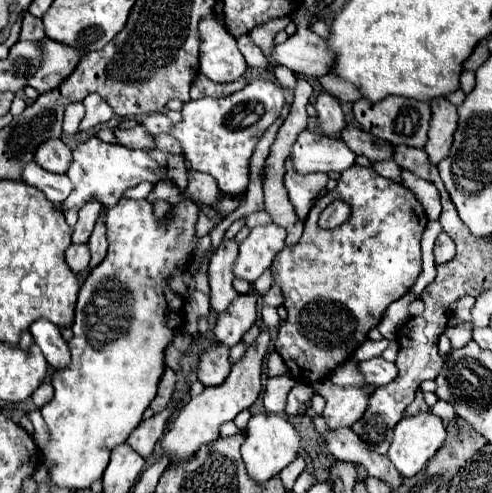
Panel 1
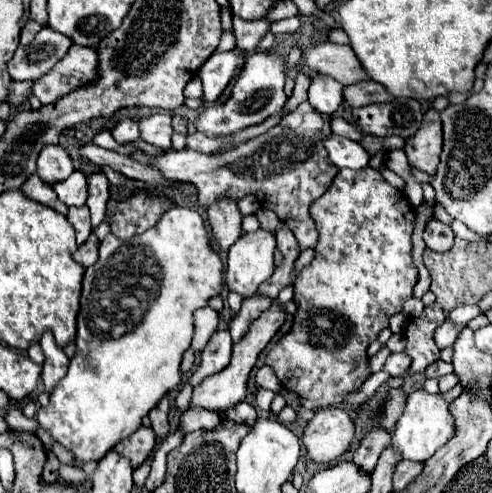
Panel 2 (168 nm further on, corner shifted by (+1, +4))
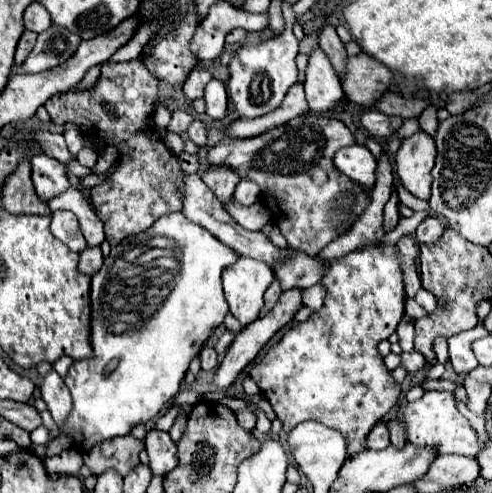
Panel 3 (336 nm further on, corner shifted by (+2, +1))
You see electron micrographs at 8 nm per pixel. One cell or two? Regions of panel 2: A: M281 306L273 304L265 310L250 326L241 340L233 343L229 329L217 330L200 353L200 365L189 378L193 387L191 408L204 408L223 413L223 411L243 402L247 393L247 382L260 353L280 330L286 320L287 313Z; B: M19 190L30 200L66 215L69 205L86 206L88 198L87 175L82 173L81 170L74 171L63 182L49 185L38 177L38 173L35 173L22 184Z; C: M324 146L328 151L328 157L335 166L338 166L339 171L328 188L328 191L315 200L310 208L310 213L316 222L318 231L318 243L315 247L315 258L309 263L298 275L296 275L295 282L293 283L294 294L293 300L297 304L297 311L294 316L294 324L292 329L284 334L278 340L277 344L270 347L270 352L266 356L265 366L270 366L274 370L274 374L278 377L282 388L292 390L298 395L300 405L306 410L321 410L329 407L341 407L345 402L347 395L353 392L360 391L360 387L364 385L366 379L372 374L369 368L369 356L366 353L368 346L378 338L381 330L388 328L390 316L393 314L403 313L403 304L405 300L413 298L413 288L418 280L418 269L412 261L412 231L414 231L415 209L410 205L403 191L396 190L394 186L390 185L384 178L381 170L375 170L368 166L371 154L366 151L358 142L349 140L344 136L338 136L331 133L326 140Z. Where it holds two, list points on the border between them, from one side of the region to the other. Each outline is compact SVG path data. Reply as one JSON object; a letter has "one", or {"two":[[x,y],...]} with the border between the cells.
{"A":{"two":[[233,343],[228,363],[222,369],[207,376],[193,387]]},"B":{"two":[[51,185],[50,187],[57,198],[68,205]]},"C":{"two":[[368,166],[362,169],[347,167],[339,169]]}}

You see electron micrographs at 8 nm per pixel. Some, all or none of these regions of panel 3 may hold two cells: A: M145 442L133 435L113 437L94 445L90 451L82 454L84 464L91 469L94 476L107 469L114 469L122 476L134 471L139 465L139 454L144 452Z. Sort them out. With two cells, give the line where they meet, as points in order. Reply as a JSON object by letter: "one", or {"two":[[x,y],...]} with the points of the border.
{"A":"one"}

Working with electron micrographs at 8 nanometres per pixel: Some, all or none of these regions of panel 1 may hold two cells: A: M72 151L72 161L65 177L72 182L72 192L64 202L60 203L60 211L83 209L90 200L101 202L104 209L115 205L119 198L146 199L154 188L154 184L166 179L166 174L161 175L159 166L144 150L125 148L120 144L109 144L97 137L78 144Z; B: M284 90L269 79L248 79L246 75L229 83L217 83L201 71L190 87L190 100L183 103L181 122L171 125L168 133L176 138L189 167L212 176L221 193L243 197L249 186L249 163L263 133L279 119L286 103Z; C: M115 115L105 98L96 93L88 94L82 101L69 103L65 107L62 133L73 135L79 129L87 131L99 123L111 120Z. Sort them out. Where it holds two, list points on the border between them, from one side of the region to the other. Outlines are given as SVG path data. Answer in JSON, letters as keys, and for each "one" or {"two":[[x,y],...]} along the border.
{"A":{"two":[[153,184],[148,180],[142,180],[129,187],[122,194],[123,196]]},"B":{"two":[[249,80],[243,87],[231,93],[219,96],[203,96],[192,100]]},"C":{"two":[[82,101],[85,112],[78,125],[79,128]]}}

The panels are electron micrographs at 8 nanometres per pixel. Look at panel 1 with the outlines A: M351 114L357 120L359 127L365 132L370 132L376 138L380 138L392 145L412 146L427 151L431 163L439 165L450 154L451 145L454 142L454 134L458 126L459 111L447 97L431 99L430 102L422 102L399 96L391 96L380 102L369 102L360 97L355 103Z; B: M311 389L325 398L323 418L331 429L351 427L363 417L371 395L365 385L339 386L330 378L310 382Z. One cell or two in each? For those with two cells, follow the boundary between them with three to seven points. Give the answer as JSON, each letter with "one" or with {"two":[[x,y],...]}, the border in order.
{"A":{"two":[[430,102],[431,117],[424,148]]},"B":"one"}

